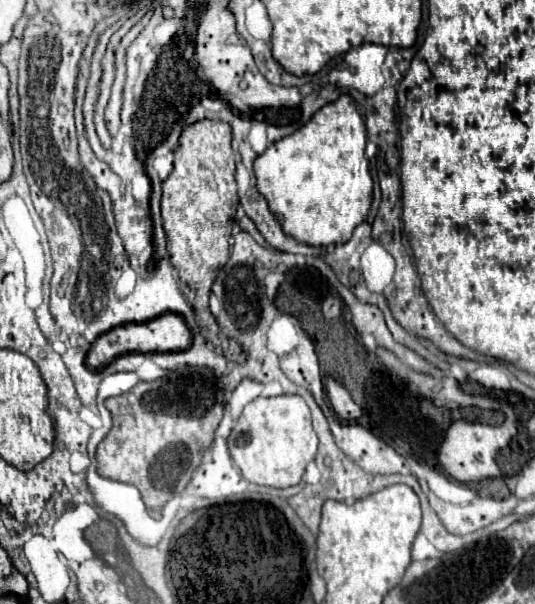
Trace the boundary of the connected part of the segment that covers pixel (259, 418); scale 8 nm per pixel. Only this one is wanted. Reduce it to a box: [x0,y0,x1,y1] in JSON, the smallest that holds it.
[228,395,318,489]

